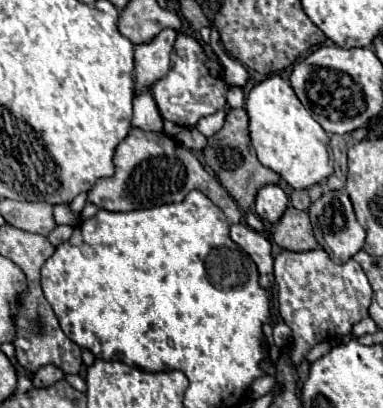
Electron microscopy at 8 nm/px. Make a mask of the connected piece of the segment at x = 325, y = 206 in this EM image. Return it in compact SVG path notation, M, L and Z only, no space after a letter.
M324 189L324 195L316 203L312 203L310 217L312 217L312 223L322 233L322 239L324 239L322 248L335 263L345 263L352 255L356 255L362 249L364 239L366 239L366 231L356 221L356 215L352 211L352 203L350 203L346 191L330 191L330 189Z

